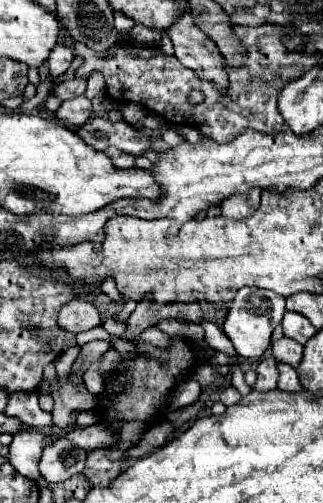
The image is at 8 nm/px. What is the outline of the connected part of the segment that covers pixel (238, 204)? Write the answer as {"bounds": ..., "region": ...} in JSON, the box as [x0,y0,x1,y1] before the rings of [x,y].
{"bounds":[222,191,262,219],"region":[[[250,191],[250,199],[238,199],[238,195],[234,199],[226,199],[226,203],[222,203],[222,215],[228,219],[246,219],[250,217],[256,207],[260,205],[260,193],[262,191]]]}

